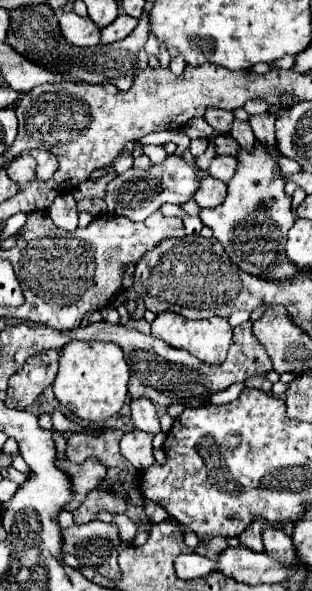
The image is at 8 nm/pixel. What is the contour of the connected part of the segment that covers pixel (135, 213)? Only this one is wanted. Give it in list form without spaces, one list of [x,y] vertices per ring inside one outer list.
[[[167,155],[163,163],[151,163],[149,169],[137,169],[129,167],[125,173],[119,173],[109,185],[107,185],[107,213],[129,217],[131,221],[143,221],[157,209],[161,209],[163,203],[175,203],[183,205],[193,197],[197,191],[197,173],[195,167],[191,167],[183,157],[179,155]]]

